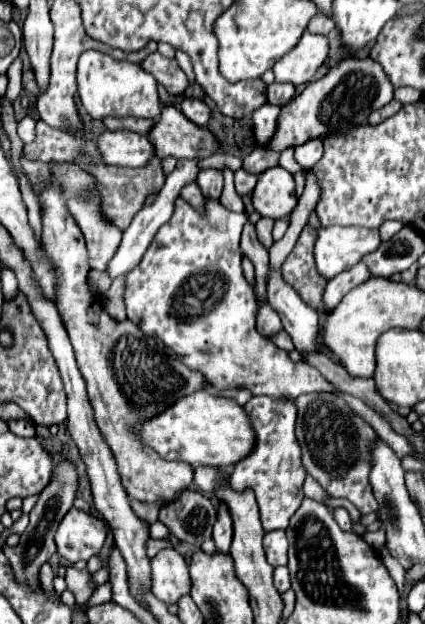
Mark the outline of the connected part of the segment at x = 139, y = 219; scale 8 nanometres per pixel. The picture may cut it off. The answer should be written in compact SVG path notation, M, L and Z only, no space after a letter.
M179 159L179 161L177 161L175 171L173 171L171 175L167 175L165 185L161 187L155 203L149 205L149 207L143 207L143 209L133 217L131 225L123 231L123 241L121 241L115 257L113 257L113 259L109 261L109 265L107 265L107 275L109 275L111 279L117 279L119 275L127 275L129 271L133 271L133 269L141 263L141 259L143 259L145 251L149 249L149 245L151 245L155 233L159 231L159 227L171 219L171 215L173 215L173 205L175 205L175 199L179 197L179 191L183 189L183 185L195 181L195 179L197 179L197 173L199 173L199 167L197 167L197 161L195 161L195 159Z

